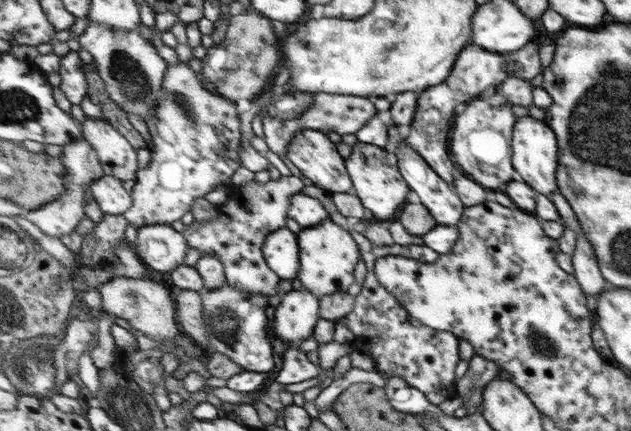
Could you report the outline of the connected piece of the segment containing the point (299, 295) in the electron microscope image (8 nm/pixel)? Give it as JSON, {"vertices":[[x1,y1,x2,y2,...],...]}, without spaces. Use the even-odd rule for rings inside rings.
{"vertices":[[290,290,282,295,275,311,273,328,283,341,294,342,314,336,321,319,321,298,306,290]]}

